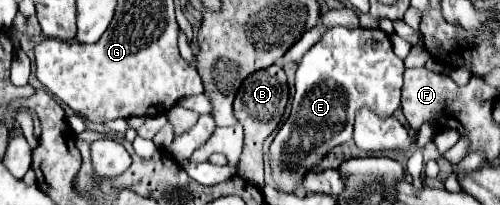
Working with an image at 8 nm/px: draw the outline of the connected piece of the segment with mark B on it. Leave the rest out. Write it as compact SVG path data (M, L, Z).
M278 63L248 75L248 79L244 79L244 83L240 85L240 91L236 93L234 115L244 125L244 151L240 157L238 175L256 187L264 187L264 159L262 159L264 141L282 121L286 103L288 103L288 83L286 73Z

